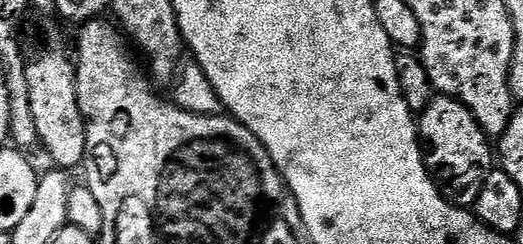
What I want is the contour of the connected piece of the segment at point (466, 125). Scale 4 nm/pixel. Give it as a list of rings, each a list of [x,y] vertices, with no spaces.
[[[434,94],[419,112],[419,142],[425,168],[440,184],[441,194],[456,207],[472,208],[477,202],[478,185],[494,170],[495,151],[489,148],[490,136],[475,121],[471,109],[449,95]]]

